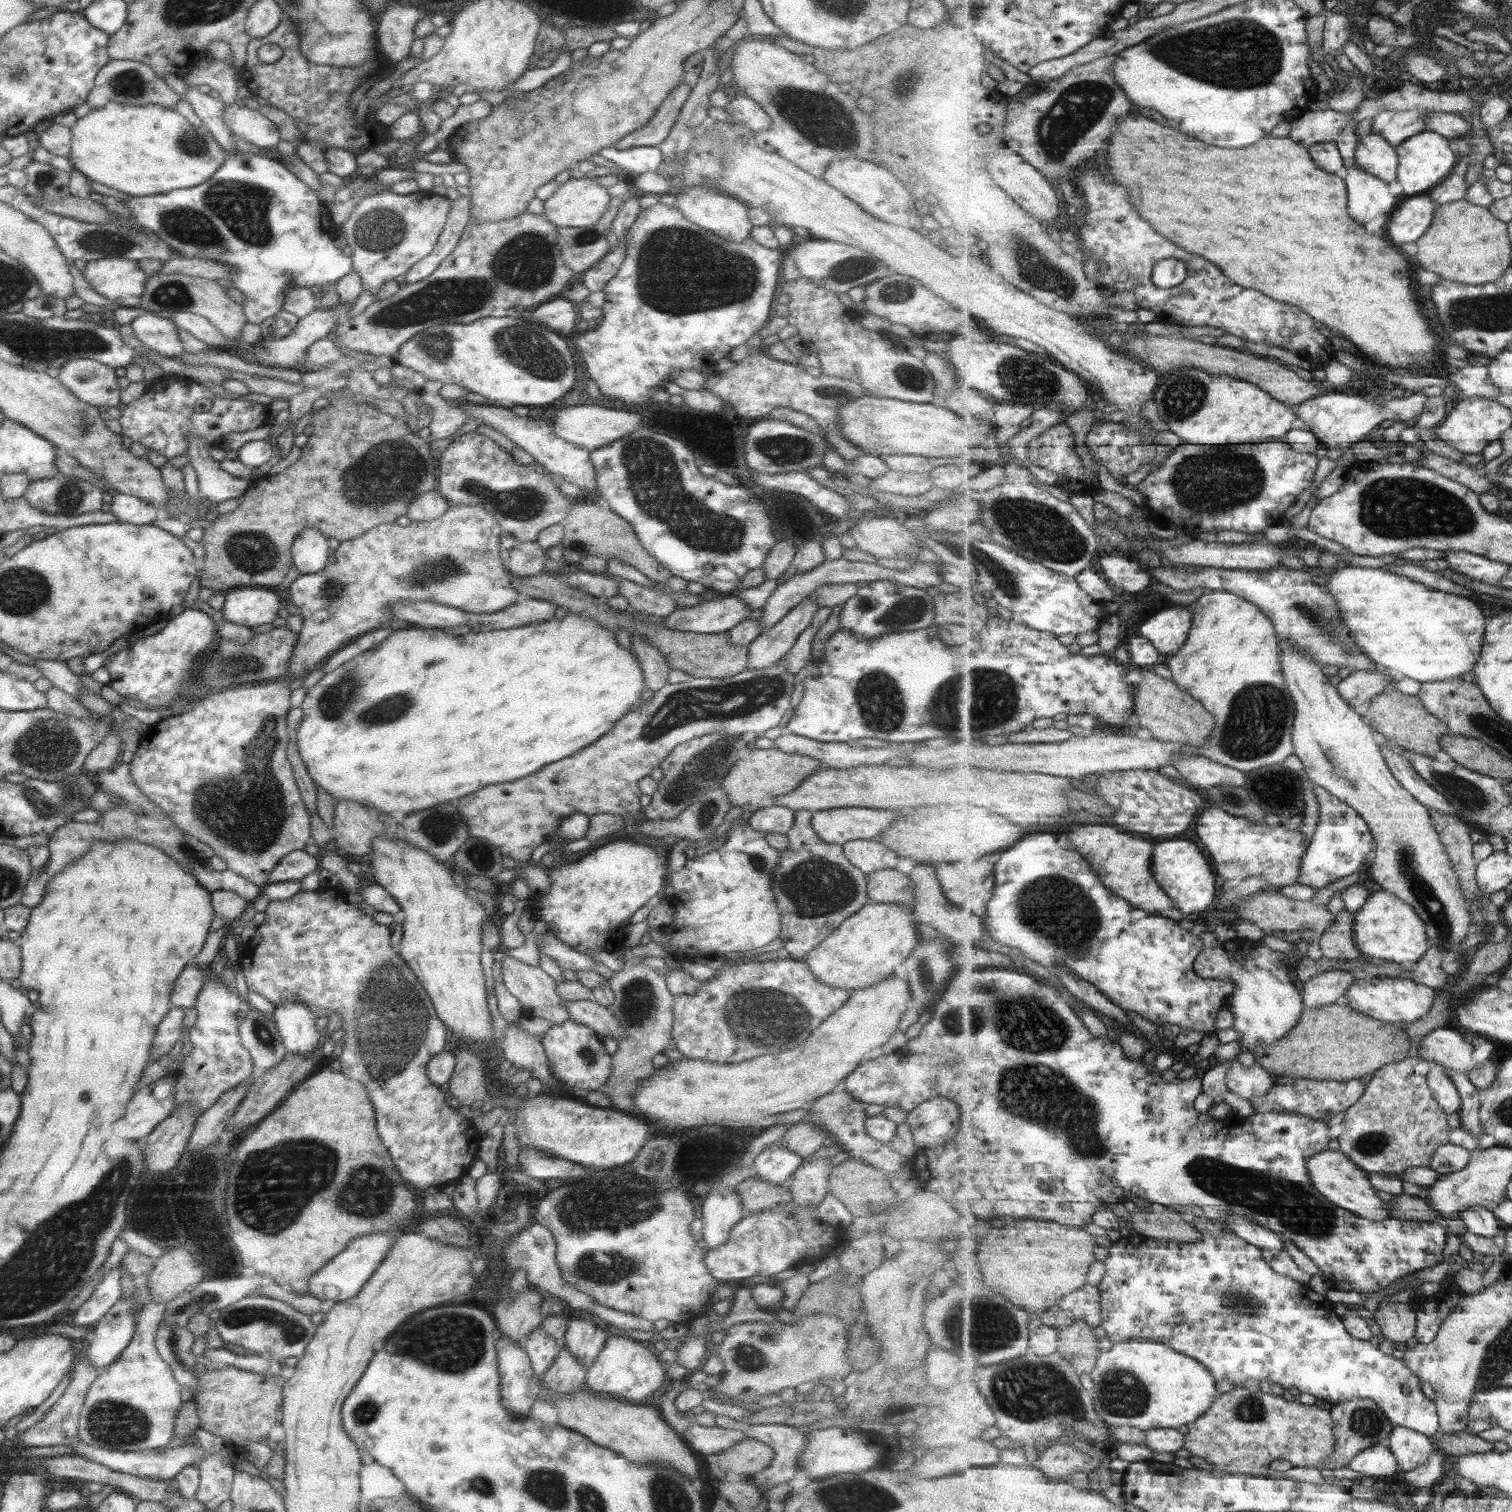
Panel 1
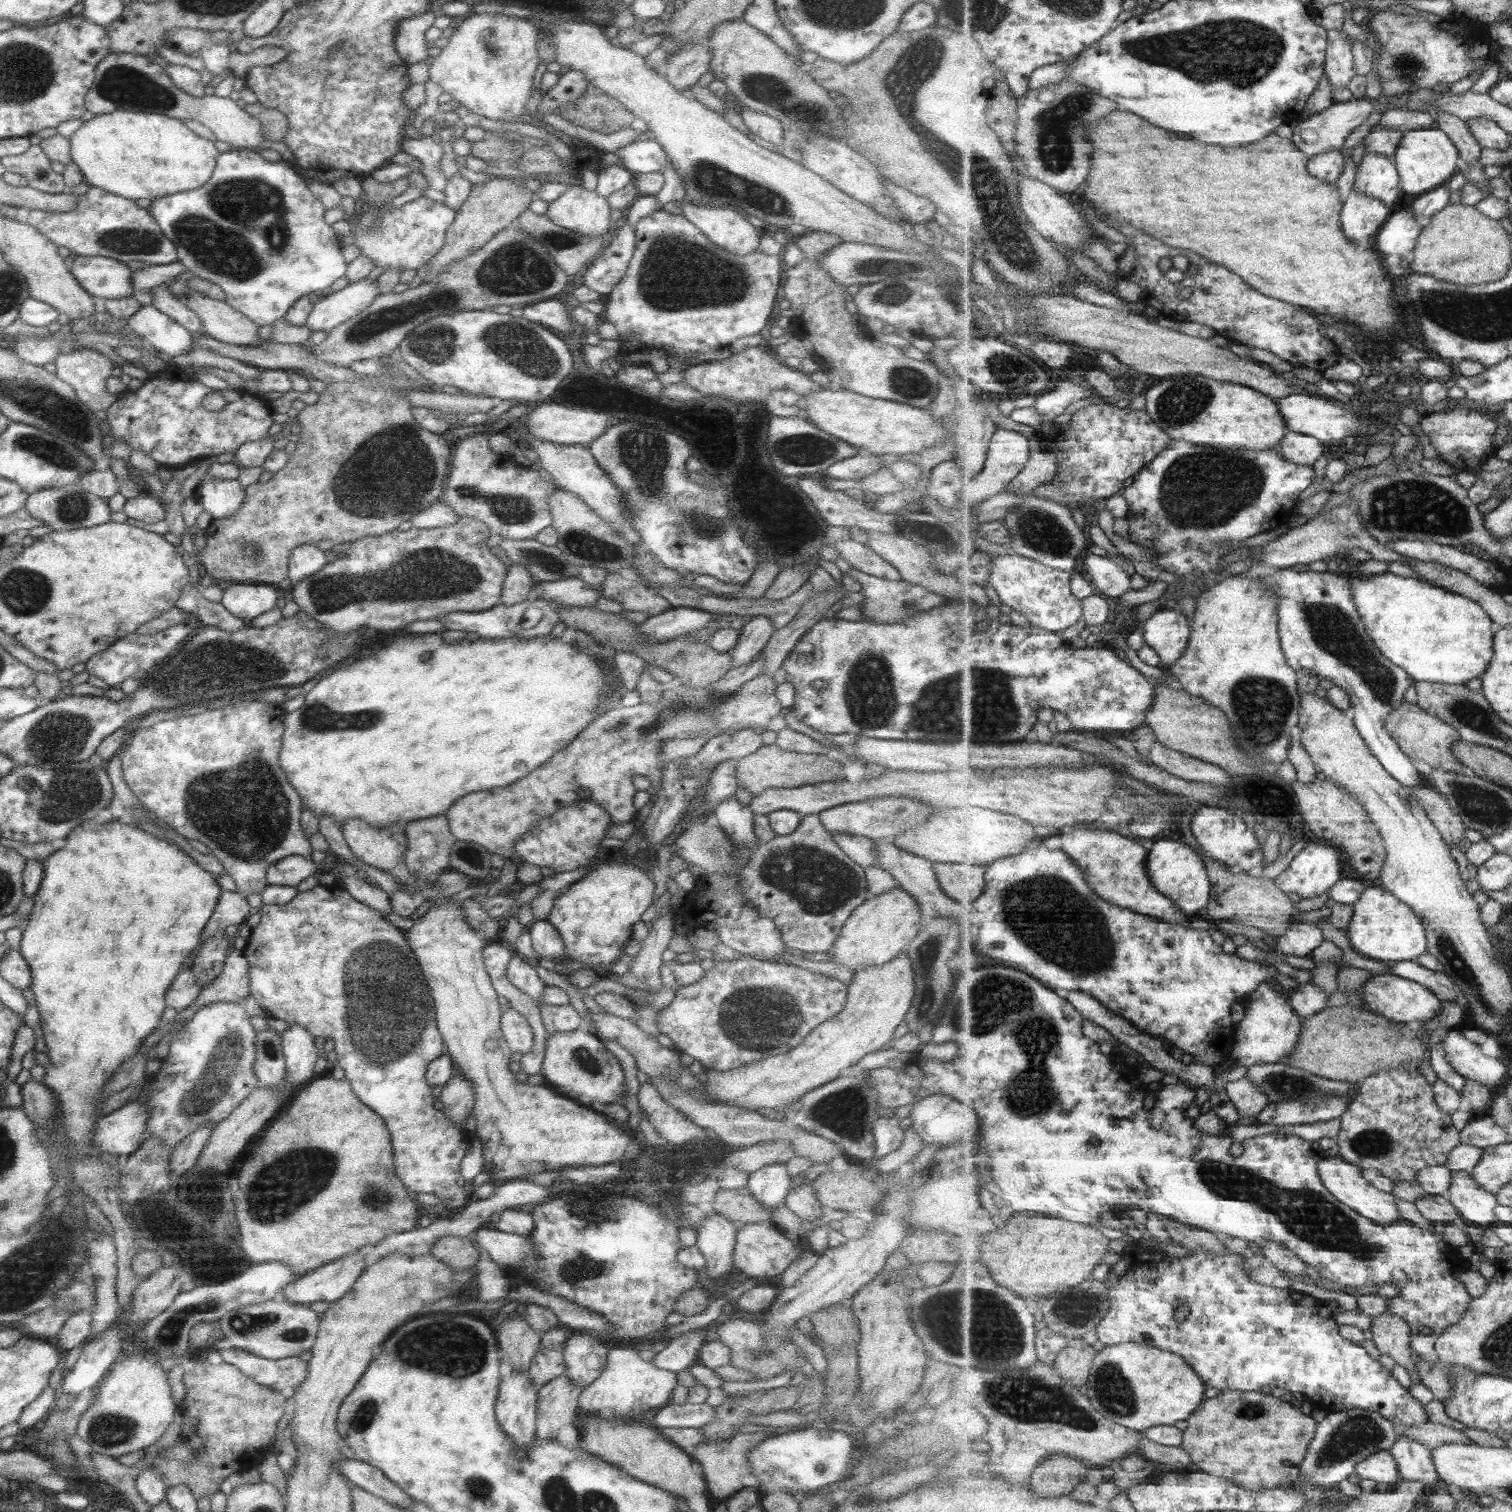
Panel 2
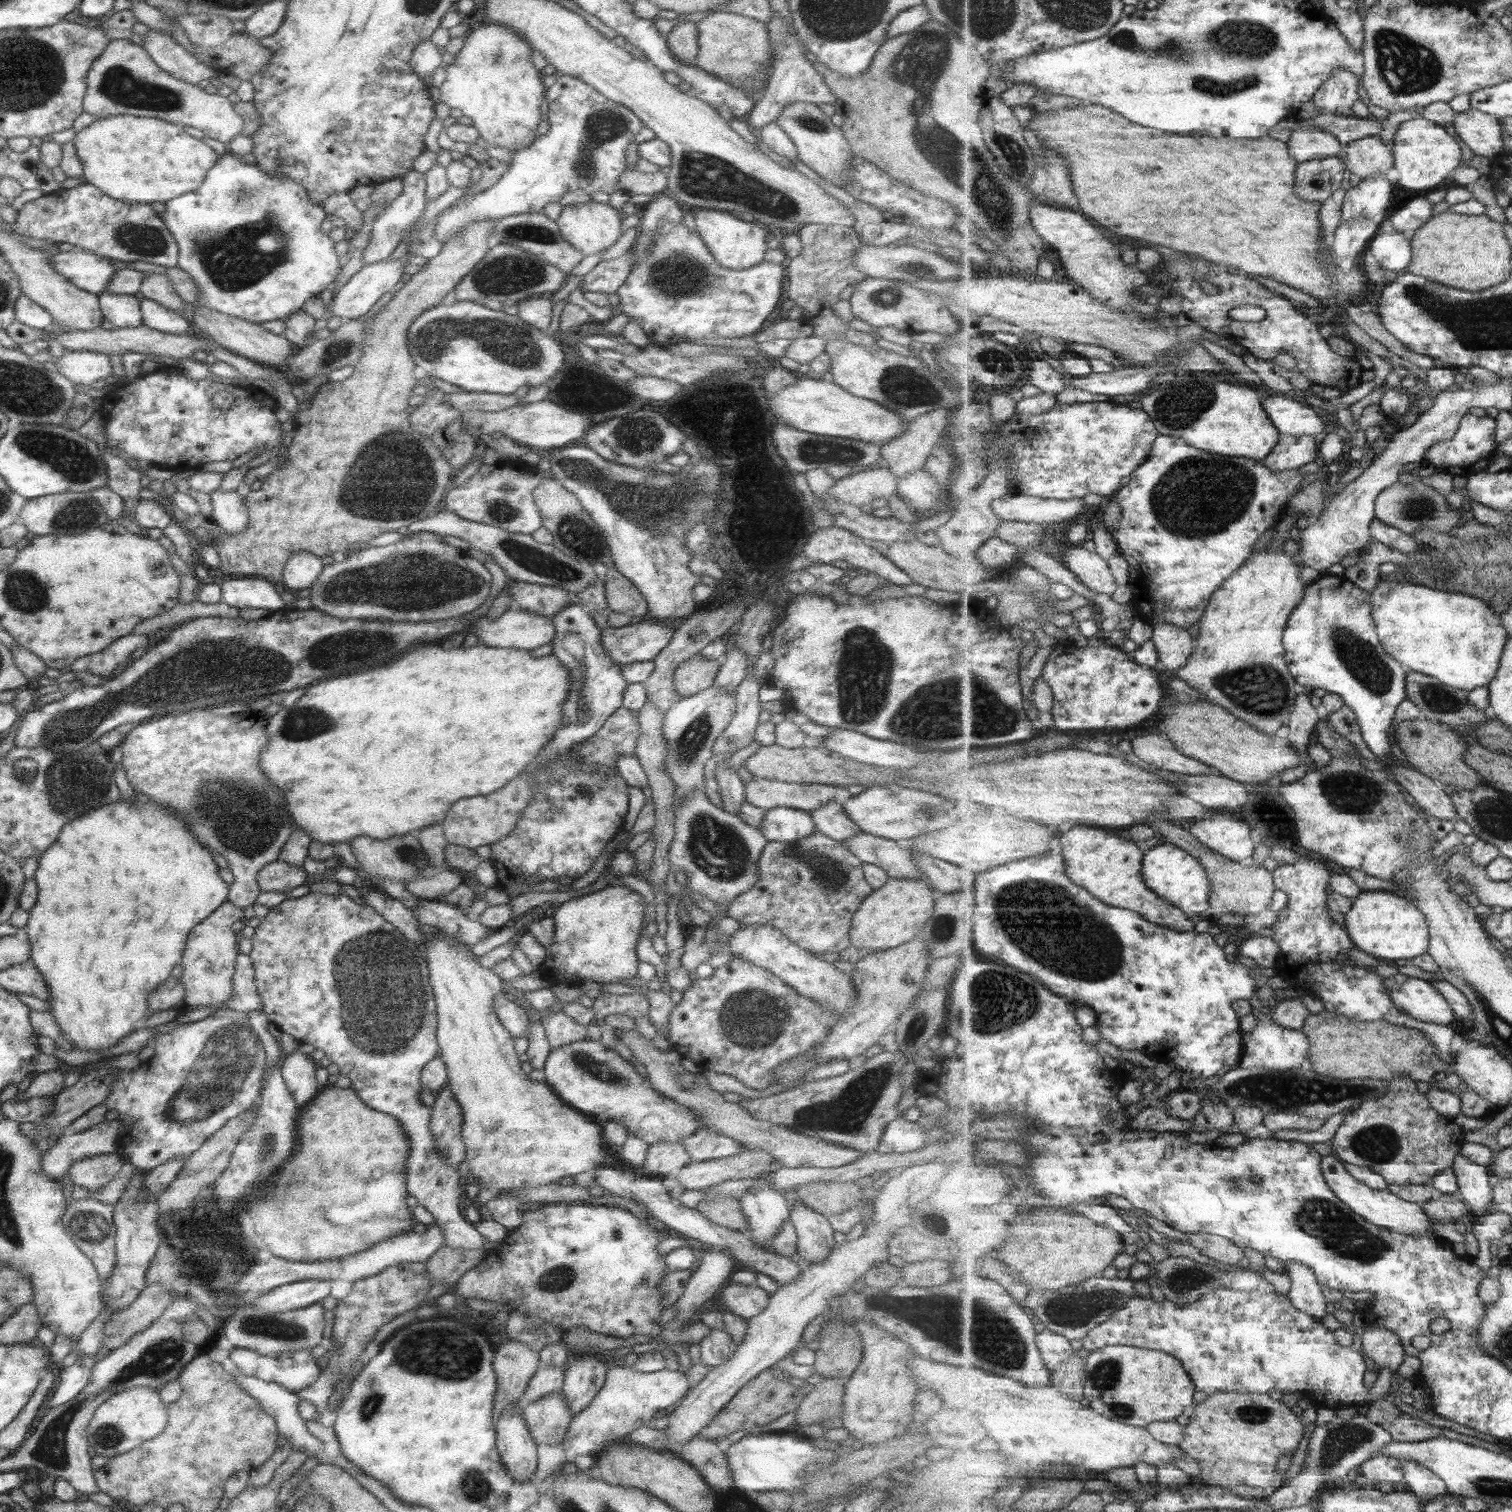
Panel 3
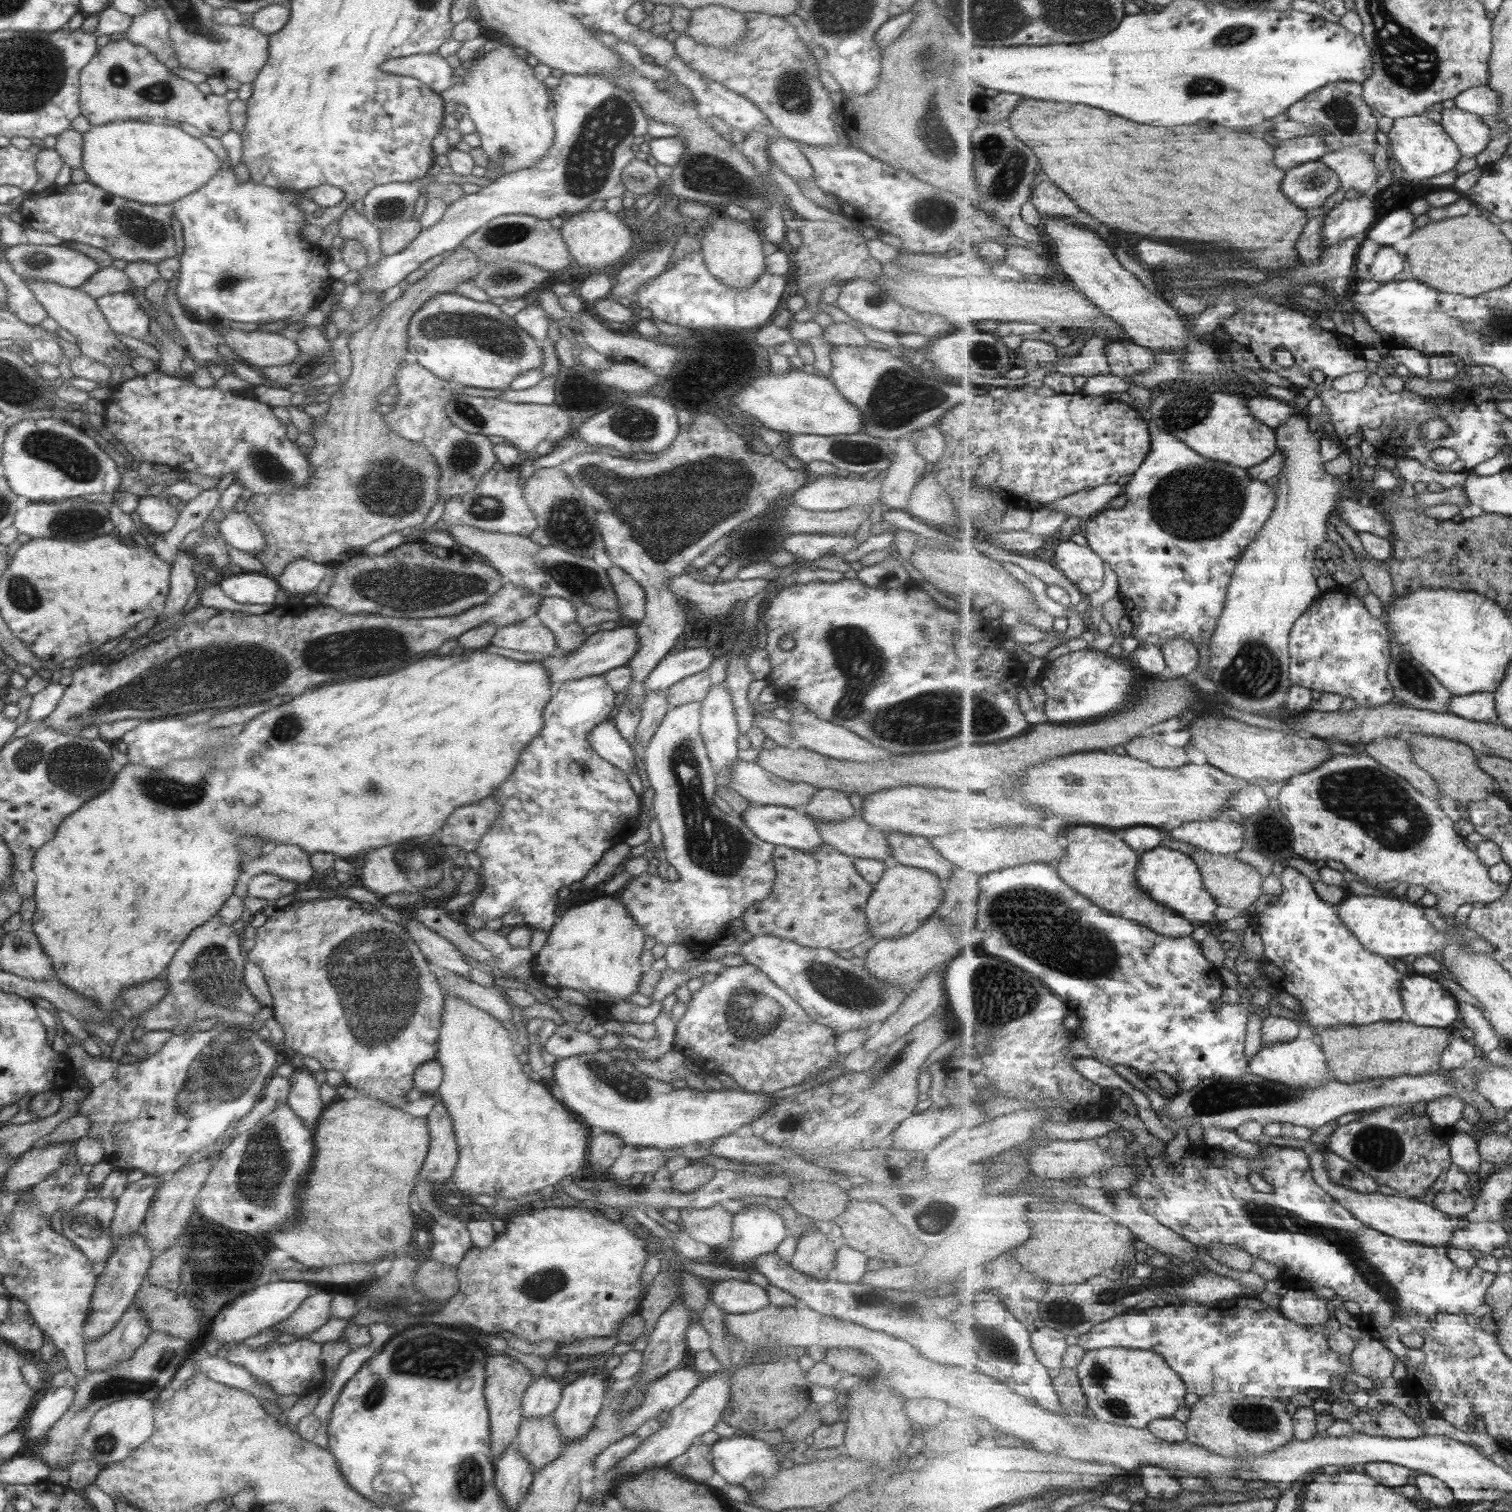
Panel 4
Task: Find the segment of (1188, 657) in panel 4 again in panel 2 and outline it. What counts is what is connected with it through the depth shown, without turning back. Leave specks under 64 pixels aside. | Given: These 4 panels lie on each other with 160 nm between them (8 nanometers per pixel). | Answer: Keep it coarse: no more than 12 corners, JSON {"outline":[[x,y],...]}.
{"outline":[[1177,608],[1140,625],[1164,668],[1185,654],[1192,630]]}

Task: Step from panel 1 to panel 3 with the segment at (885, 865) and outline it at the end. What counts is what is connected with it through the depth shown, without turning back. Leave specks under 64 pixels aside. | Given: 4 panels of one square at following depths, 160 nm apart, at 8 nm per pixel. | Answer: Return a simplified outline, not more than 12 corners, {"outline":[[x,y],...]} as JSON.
{"outline":[[834,800],[809,816],[817,833],[841,844],[860,832]]}

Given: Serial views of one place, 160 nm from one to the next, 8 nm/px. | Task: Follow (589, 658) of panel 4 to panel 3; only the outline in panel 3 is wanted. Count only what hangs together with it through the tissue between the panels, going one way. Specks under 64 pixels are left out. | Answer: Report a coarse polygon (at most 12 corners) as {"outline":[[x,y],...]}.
{"outline":[[651,620],[601,629],[600,643],[619,667],[647,662],[677,622]]}

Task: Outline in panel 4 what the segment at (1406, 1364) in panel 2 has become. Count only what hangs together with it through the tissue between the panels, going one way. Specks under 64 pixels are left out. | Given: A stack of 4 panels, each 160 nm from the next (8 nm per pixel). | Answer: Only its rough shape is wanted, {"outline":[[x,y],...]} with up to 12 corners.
{"outline":[[1370,1333],[1350,1355],[1354,1372],[1377,1385],[1393,1376],[1398,1357]]}

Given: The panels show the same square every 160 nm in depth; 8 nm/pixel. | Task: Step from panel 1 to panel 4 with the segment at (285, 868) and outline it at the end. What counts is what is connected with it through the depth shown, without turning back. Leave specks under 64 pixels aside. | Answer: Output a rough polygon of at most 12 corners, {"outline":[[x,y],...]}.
{"outline":[[273,874],[252,876],[247,897],[272,903],[295,891],[296,883]]}

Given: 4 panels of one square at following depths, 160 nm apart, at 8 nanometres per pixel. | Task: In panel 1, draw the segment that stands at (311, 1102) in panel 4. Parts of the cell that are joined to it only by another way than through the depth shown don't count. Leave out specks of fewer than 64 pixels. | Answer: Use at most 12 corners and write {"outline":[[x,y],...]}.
{"outline":[[286,1000],[270,1017],[286,1053],[319,1050],[315,1018]]}

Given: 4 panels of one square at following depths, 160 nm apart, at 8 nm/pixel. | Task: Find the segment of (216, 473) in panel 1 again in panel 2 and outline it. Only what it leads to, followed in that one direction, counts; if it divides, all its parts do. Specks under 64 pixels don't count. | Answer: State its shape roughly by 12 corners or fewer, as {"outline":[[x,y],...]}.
{"outline":[[208,478],[195,499],[213,519],[239,510],[245,488],[235,480]]}

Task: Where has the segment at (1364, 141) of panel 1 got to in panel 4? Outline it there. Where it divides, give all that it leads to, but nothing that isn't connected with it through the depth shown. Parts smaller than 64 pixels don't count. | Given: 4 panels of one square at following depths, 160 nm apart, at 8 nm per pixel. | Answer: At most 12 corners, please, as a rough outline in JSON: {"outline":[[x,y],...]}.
{"outline":[[1373,191],[1336,204],[1324,246],[1366,234],[1377,222]]}

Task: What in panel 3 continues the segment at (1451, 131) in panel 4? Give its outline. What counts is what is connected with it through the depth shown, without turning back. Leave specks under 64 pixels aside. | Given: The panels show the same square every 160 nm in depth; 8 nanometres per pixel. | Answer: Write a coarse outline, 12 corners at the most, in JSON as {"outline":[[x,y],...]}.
{"outline":[[1469,108],[1454,130],[1468,148],[1494,160],[1503,150],[1503,124]]}

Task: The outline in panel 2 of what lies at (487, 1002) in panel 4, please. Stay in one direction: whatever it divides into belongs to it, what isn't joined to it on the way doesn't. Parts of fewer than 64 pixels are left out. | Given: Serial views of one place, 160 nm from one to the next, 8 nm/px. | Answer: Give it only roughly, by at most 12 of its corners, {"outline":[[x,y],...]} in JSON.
{"outline":[[503,1007],[500,1031],[510,1051],[525,1054],[531,1027],[511,1007]]}

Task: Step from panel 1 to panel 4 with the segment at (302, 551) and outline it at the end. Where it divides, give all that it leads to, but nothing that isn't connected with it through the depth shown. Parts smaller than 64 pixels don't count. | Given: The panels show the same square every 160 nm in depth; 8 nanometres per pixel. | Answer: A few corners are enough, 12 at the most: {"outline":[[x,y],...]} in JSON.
{"outline":[[294,560],[276,577],[289,594],[312,594],[333,570]]}

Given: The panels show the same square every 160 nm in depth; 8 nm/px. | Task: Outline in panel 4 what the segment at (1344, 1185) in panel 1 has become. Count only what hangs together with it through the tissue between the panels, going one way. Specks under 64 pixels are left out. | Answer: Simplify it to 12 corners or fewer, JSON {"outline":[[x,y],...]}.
{"outline":[[1309,1152],[1317,1184],[1369,1228],[1451,1246],[1456,1219],[1419,1198],[1335,1184],[1326,1154]]}

